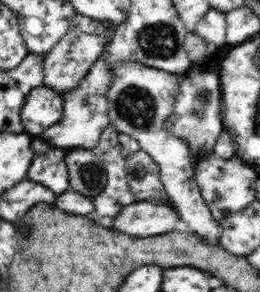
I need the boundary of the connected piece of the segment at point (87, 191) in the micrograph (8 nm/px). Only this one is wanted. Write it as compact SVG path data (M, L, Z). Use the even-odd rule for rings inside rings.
M73 148L65 150L65 165L69 173L69 188L89 198L105 190L107 173L92 150Z

